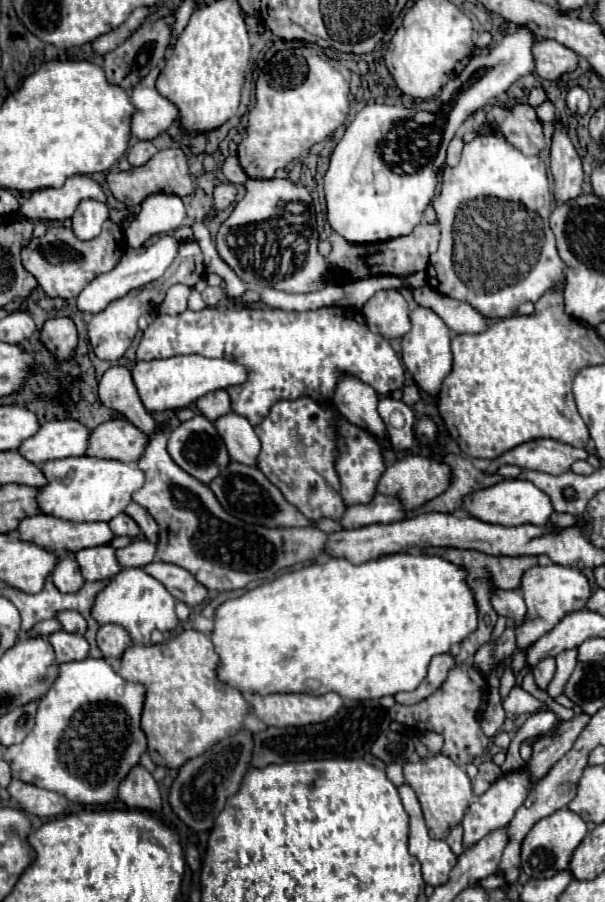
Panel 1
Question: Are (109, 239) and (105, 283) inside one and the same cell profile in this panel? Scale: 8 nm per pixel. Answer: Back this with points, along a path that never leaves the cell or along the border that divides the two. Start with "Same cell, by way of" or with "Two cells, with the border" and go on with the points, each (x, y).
Two cells, with the border (75, 301), (80, 292), (94, 278), (97, 278), (100, 274), (110, 272), (110, 270), (116, 267), (127, 247)

